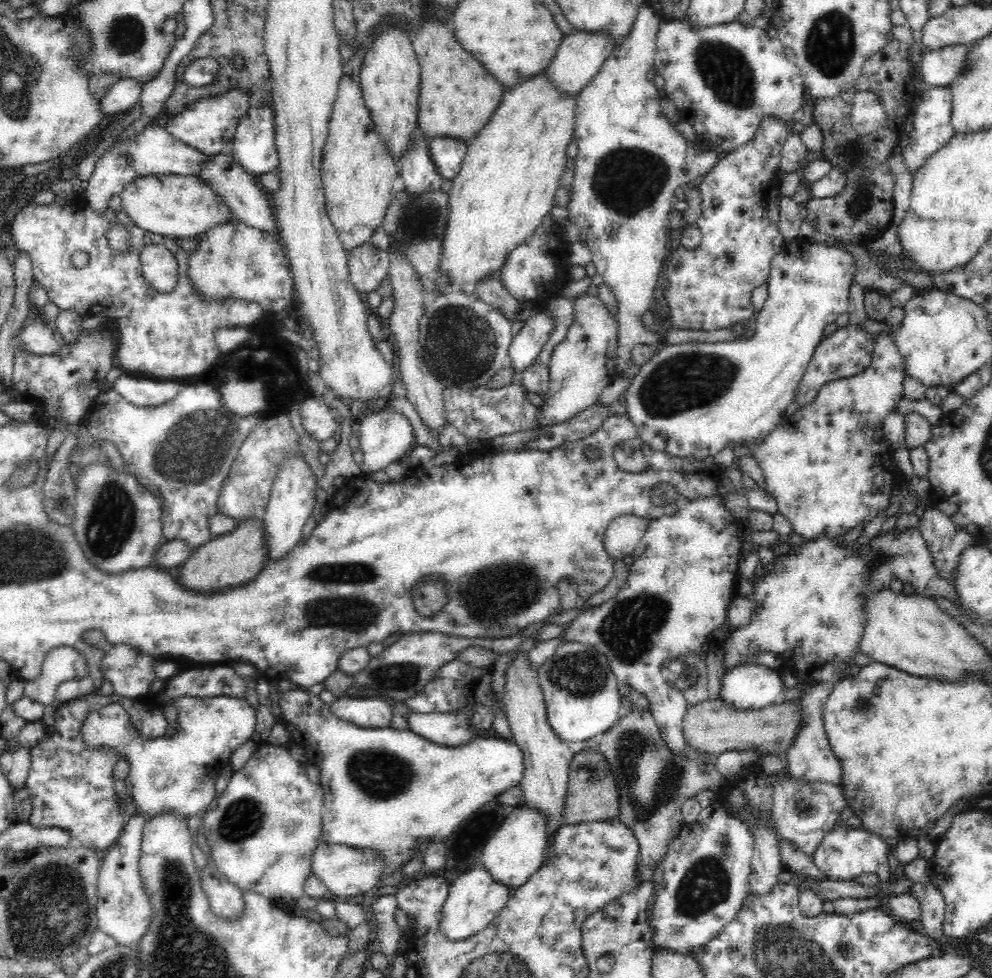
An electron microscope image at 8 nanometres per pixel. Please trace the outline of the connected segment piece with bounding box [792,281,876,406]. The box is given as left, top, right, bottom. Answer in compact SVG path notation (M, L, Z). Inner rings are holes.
M856 281L852 282L852 285L849 286L849 308L847 313L850 317L849 323L846 328L837 329L830 338L821 340L820 344L817 344L816 352L814 352L807 366L808 372L803 374L802 380L800 380L798 388L795 390L796 398L792 401L796 404L800 404L800 406L808 405L817 397L819 390L826 382L856 376L870 366L873 360L874 346L876 346L876 335L869 334L859 327L861 322L870 320L865 310L864 294L865 287Z

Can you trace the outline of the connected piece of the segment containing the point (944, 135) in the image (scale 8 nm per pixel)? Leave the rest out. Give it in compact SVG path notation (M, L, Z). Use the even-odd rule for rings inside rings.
M927 87L921 93L920 101L917 102L917 108L911 115L913 126L909 135L909 141L902 152L903 162L905 162L906 167L913 176L921 169L924 161L932 153L936 153L941 146L944 146L954 136L954 129L950 126L951 107L952 93L949 87Z

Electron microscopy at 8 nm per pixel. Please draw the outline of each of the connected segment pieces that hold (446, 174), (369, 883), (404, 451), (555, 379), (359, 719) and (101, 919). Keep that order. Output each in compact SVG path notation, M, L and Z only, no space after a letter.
M440 137L429 141L430 158L436 172L444 181L452 181L459 174L468 143L450 137Z
M322 843L310 858L311 874L320 878L327 890L336 896L366 895L381 878L381 862L370 850L358 850L344 845Z
M378 406L369 411L368 416L357 420L355 429L359 437L359 445L364 453L363 463L360 465L362 472L378 472L388 464L404 459L412 450L414 442L414 431L410 421L404 414L389 410L386 406Z
M582 294L573 301L574 322L566 340L553 348L549 360L549 386L541 405L546 414L546 427L567 422L580 411L592 407L602 390L617 377L619 328L616 328L616 320L606 312L598 296Z
M344 695L330 705L334 715L355 726L366 729L390 727L392 722L392 706L378 698L350 698Z
M130 817L112 848L108 848L107 852L101 855L97 884L98 929L112 936L117 943L138 943L148 932L150 921L153 920L152 903L144 892L139 875L141 836L145 824L143 817Z

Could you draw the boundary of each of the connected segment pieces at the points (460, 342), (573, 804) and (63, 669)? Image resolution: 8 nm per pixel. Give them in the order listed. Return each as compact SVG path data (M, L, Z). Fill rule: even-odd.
M451 290L439 295L425 308L425 314L420 321L419 342L423 361L434 378L437 378L444 387L472 390L484 386L498 370L509 366L507 354L513 339L510 322L511 320L506 319L498 310L480 300L475 292L467 294Z
M584 749L574 754L569 764L569 782L565 798L567 825L577 825L588 821L615 820L618 817L619 794L616 789L614 773L598 750Z
M59 647L50 652L49 659L39 678L24 681L24 697L52 709L56 690L62 682L84 678L88 674L87 662L71 647Z

